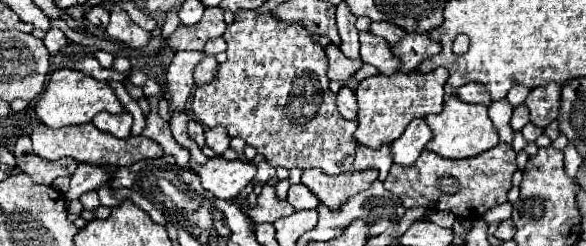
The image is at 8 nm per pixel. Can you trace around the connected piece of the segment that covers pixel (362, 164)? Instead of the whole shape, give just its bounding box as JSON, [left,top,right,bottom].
[354,145,392,181]

